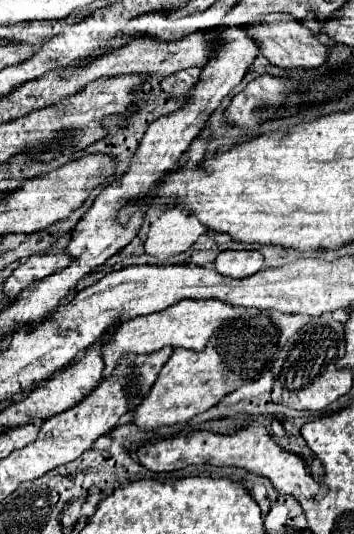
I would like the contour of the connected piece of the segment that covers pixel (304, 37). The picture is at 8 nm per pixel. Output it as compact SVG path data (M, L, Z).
M279 16L273 22L257 22L245 26L247 34L259 46L259 52L279 68L317 68L327 58L327 44L323 44L309 28L287 16Z

